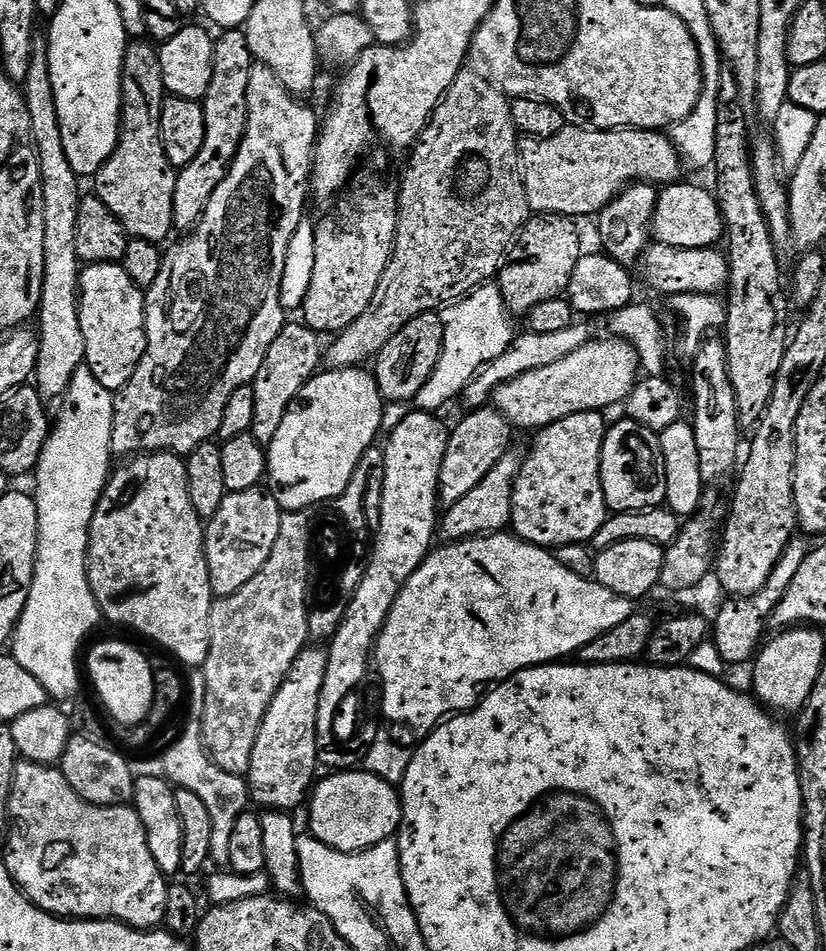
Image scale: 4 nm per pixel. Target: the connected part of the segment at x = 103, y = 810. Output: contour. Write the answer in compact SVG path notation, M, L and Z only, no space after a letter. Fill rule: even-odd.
M24 760L17 763L12 779L12 797L8 799L8 815L10 827L8 832L8 845L4 848L2 862L6 870L11 874L12 881L19 886L21 892L28 897L32 904L37 904L44 912L51 916L61 918L75 918L77 920L118 920L122 924L128 924L132 928L143 928L145 930L156 930L164 923L166 914L166 894L168 893L169 881L164 872L158 870L158 862L154 862L154 854L150 854L150 846L146 842L146 826L142 826L142 818L138 818L135 807L119 804L118 806L94 806L86 802L66 782L59 767L50 764L36 764L32 760Z

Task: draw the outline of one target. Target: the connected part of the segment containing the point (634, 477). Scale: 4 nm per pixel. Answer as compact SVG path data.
M622 418L616 425L609 427L604 433L602 458L600 459L600 477L602 490L613 513L644 512L647 508L659 508L666 498L666 462L662 458L660 437L638 421Z

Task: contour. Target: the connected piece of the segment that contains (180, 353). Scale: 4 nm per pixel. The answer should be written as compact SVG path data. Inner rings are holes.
M253 63L250 70L250 86L246 86L246 106L248 107L248 125L240 143L238 154L234 162L228 167L228 177L220 183L218 190L210 198L206 210L202 214L195 229L183 237L181 244L164 252L162 270L158 274L158 282L147 289L144 317L146 318L146 350L142 354L142 362L134 370L130 382L115 393L114 422L112 423L112 454L113 457L131 457L133 454L147 454L149 452L173 452L176 456L187 457L198 446L209 443L219 433L222 426L222 413L226 410L226 402L230 402L234 390L251 384L258 374L262 360L266 358L271 343L274 342L286 323L286 311L279 301L279 292L282 285L282 272L285 265L286 250L293 238L298 224L306 212L304 199L310 196L310 177L314 149L318 139L318 116L307 108L303 99L294 97L282 82L278 82L278 74L270 70L270 66Z

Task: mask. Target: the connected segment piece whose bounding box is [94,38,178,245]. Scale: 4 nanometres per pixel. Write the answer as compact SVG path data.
M140 38L129 43L122 70L122 123L120 125L120 141L114 154L102 166L102 170L94 177L94 194L110 206L114 218L122 222L133 240L145 240L151 244L163 245L164 239L174 232L174 186L178 169L166 158L166 150L162 146L162 106L166 99L162 82L162 62L160 50L155 43Z

